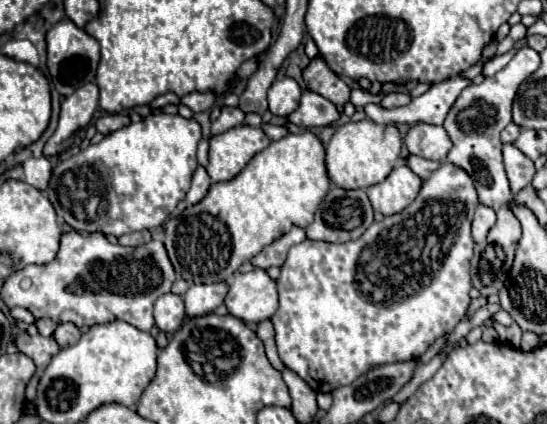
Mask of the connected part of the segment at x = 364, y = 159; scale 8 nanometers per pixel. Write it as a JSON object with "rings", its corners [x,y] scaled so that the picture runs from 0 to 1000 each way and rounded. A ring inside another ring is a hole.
{"rings":[[[676,281],[665,285],[640,285],[614,304],[603,337],[596,342],[596,399],[607,432],[629,446],[669,446],[687,432],[698,432],[709,408],[728,384],[735,351],[735,328],[720,295],[695,295],[680,290]]]}

